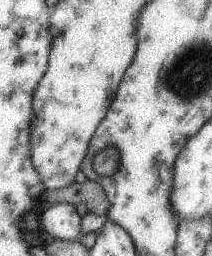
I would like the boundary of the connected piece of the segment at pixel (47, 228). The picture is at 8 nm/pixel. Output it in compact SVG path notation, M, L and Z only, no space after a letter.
M57 203L40 214L40 228L53 239L79 240L81 218L72 203Z

